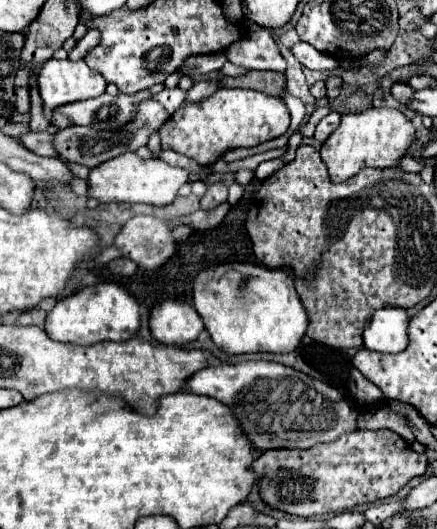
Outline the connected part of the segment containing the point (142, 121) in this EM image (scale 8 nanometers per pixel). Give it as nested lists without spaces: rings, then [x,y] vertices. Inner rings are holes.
[[[174,87],[174,89],[162,89],[160,93],[152,95],[150,99],[142,101],[136,109],[136,115],[130,123],[126,123],[122,129],[104,129],[104,131],[98,131],[98,129],[92,129],[92,127],[68,127],[68,129],[56,129],[54,131],[54,145],[56,145],[56,151],[60,153],[60,159],[62,161],[68,161],[68,163],[80,163],[80,165],[86,165],[86,167],[96,167],[108,159],[114,159],[116,155],[122,155],[126,151],[136,151],[140,147],[144,147],[148,143],[148,137],[158,131],[168,119],[170,115],[184,103],[184,97],[186,97],[186,91],[182,91],[180,87]]]

